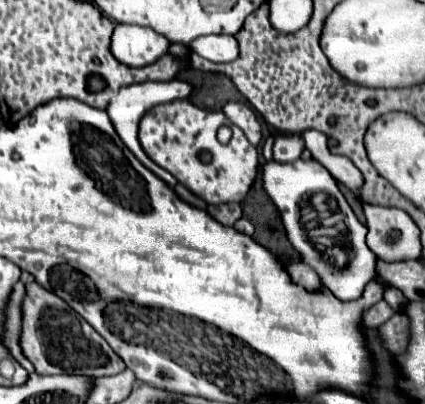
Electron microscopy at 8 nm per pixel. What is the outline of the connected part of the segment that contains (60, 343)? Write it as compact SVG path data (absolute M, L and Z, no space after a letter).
M37 282L25 284L21 306L19 346L25 358L35 366L37 374L77 374L77 376L111 376L125 368L123 360L107 346L107 342L67 306L59 296L51 294Z

